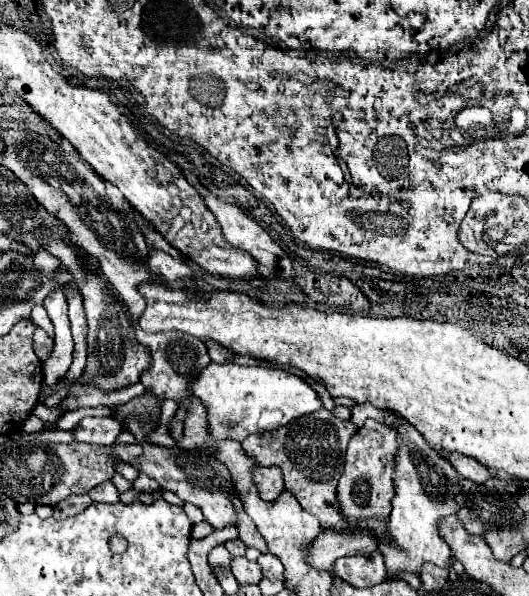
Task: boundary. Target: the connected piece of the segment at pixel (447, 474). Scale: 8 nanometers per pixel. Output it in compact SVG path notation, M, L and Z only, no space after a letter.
M402 417L398 421L400 449L396 457L396 497L392 501L392 513L386 521L378 551L384 555L388 579L396 579L400 573L408 571L420 575L424 563L434 563L438 567L450 567L450 549L438 535L438 519L456 513L454 495L460 491L460 475L444 461L428 441Z

